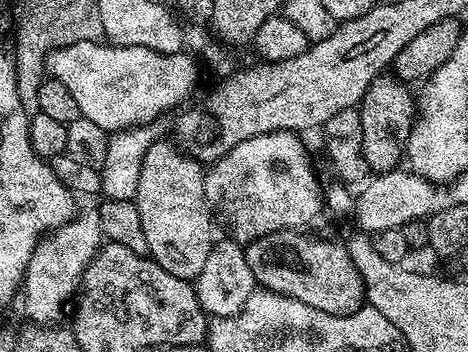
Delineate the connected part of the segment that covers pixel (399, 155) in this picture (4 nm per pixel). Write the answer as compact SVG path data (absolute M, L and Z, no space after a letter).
M385 73L374 77L370 89L358 104L362 121L362 153L366 156L369 172L381 175L397 170L405 162L408 138L418 115L418 99L413 88L395 74Z

